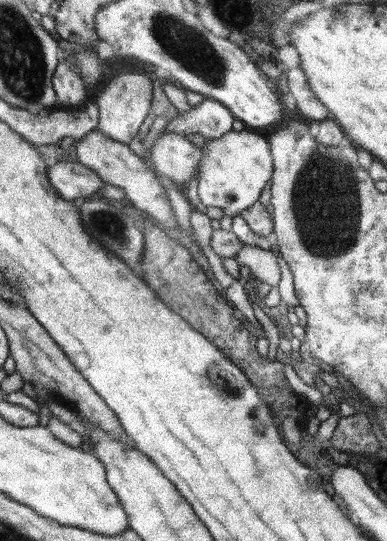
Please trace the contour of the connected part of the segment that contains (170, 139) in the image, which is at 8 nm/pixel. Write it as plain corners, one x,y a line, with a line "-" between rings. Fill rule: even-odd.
162,132
152,144
150,152
150,159
152,159
154,170
158,175
166,177
180,187
182,187
184,183
189,182
195,174
198,175
198,166
200,166
200,160
202,160
202,146
195,146
186,136
182,136
176,132

